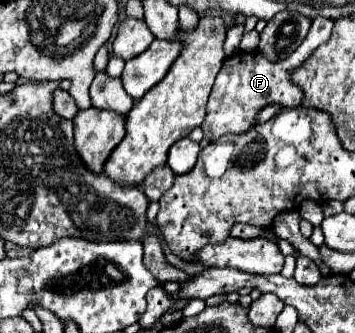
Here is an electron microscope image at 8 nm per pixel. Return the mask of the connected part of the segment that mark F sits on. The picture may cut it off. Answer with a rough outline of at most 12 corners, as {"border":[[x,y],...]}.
{"border":[[312,21],[288,59],[258,51],[228,57],[216,77],[204,139],[244,133],[264,105],[300,105],[292,71],[334,23]]}

